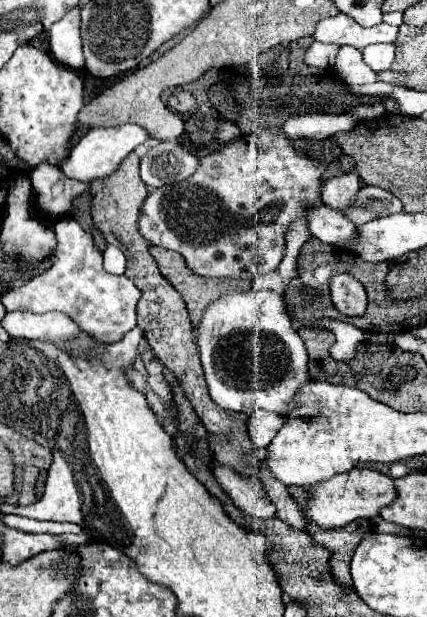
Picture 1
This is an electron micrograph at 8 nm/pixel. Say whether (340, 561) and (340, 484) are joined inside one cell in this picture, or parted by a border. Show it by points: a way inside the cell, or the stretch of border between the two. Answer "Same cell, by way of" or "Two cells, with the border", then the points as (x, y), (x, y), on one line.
Two cells, with the border (308, 524), (313, 524), (316, 528), (319, 529), (331, 530), (346, 527), (347, 525), (352, 524), (352, 522), (358, 520), (370, 520)

